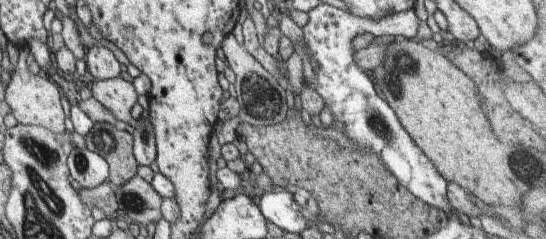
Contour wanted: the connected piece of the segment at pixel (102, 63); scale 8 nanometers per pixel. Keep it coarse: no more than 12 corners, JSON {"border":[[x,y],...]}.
{"border":[[104,45],[86,48],[87,70],[107,80],[125,69],[123,60]]}

